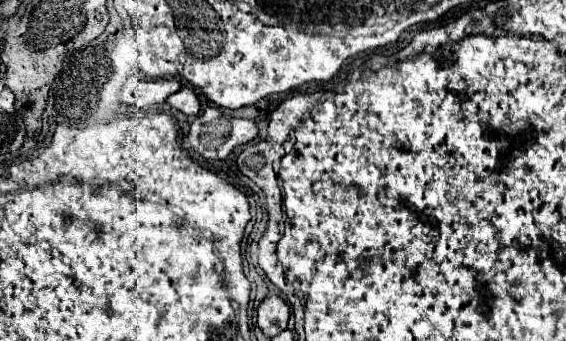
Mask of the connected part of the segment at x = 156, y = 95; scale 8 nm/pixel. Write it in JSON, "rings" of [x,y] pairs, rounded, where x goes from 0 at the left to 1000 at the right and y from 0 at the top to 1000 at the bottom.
{"rings":[[[230,232],[216,267],[216,296],[240,314],[261,314],[269,302],[290,302],[293,284],[318,255],[311,232]]]}

